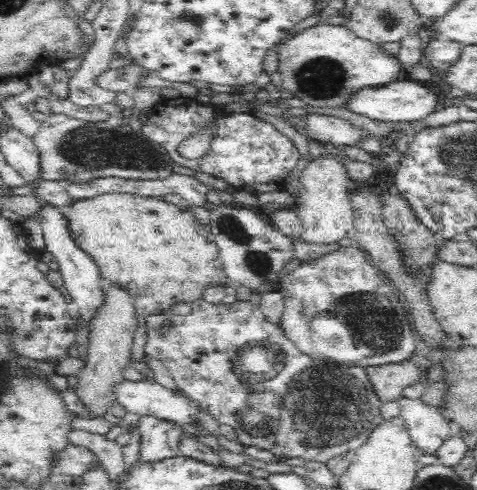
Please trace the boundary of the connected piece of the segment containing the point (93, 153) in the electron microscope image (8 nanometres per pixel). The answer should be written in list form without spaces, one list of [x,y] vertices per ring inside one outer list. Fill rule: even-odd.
[[[50,114],[45,120],[39,123],[39,129],[31,136],[32,142],[38,151],[39,169],[35,179],[26,181],[22,186],[10,187],[11,195],[29,196],[39,181],[85,181],[98,177],[118,177],[125,179],[149,179],[164,178],[172,173],[172,160],[165,150],[155,142],[148,140],[148,137],[140,131],[131,129],[128,126],[120,126],[111,123],[86,123],[85,126],[78,120],[72,120],[65,114]]]

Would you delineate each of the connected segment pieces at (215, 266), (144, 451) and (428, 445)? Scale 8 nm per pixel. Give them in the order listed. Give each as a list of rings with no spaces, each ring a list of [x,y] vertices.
[[[111,192],[70,202],[62,210],[62,219],[72,241],[97,265],[104,285],[127,292],[140,318],[168,313],[174,303],[191,303],[203,296],[206,284],[230,285],[223,272],[223,262],[214,237],[208,228],[199,223],[192,209],[180,210],[178,206],[160,198]]]
[[[152,414],[140,416],[140,459],[162,460],[179,454],[177,444],[183,433],[182,423]]]
[[[400,398],[400,414],[412,444],[420,453],[434,455],[454,433],[438,408],[422,404],[419,399]]]

